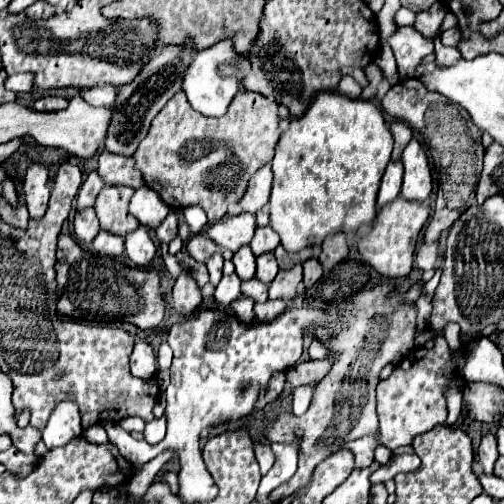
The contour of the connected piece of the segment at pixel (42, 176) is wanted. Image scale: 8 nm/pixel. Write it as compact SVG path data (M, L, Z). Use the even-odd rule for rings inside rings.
M32 163L24 177L24 193L26 193L26 205L30 211L30 217L38 221L42 213L46 213L48 199L50 199L50 181L48 181L48 169L40 163Z

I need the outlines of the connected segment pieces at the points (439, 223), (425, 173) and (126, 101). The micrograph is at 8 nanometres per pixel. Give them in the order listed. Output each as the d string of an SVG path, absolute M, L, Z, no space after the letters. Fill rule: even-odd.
M416 77L402 79L382 99L382 109L398 119L408 123L414 131L426 137L426 145L434 165L438 165L438 191L436 191L436 209L426 227L424 243L438 241L442 233L450 229L450 225L474 203L474 189L478 185L478 177L482 171L482 157L484 147L480 139L480 131L472 125L470 115L460 105L452 103L438 91L430 91L422 81ZM472 199L472 203L470 203Z
M412 139L404 149L402 163L404 163L404 183L400 193L402 199L424 203L432 191L432 175L426 153L416 139Z
M186 39L182 45L162 45L158 49L158 53L148 61L146 69L142 69L142 73L136 77L136 81L120 87L118 99L114 103L114 115L110 121L108 139L106 139L104 149L108 149L110 153L126 155L126 157L130 157L134 153L138 143L146 137L154 115L168 103L168 99L174 93L178 93L182 89L182 77L186 73L186 67L194 61L196 53L198 51L194 49L190 39Z

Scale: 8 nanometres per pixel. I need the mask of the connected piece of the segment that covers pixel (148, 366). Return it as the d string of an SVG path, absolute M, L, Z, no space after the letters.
M136 337L134 341L134 349L130 355L130 367L136 377L154 377L156 373L154 349L142 337Z

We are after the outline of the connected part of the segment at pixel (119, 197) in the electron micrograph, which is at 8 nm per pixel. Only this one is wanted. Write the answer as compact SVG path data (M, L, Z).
M104 187L96 199L96 215L100 219L100 227L108 233L126 237L134 229L140 227L138 219L128 213L130 197L134 189L130 187Z

